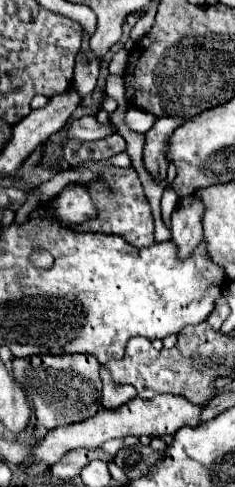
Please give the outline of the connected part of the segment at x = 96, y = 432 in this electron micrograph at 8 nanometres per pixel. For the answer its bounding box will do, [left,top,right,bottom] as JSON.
[29,395,201,465]

